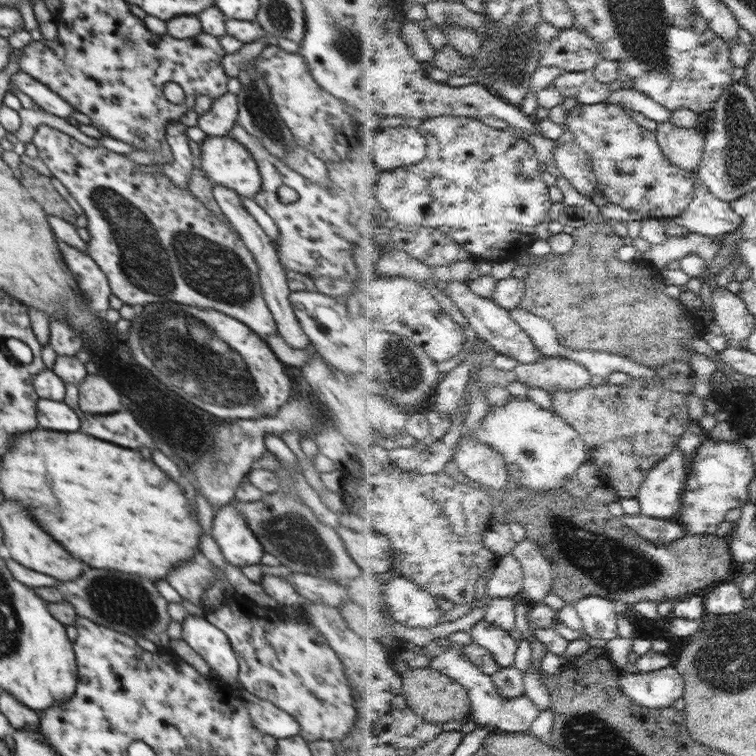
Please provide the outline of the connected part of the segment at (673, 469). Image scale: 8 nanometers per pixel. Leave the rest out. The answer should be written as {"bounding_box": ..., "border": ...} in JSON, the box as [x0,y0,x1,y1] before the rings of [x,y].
{"bounding_box":[637,448,688,519],"border":[[[676,448],[650,472],[637,496],[644,515],[668,519],[681,512],[688,486],[688,462],[684,452]]]}

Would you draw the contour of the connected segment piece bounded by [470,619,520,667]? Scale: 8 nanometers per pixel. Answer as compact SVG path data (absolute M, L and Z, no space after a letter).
M483 619L472 628L470 635L474 642L489 648L502 666L511 667L517 664L520 641L510 631Z

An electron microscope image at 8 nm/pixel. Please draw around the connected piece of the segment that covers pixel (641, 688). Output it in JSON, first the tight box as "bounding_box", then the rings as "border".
{"bounding_box":[620,667,687,709],"border":[[[674,667],[651,673],[625,672],[620,677],[622,688],[636,704],[649,709],[663,709],[684,698],[687,682]]]}

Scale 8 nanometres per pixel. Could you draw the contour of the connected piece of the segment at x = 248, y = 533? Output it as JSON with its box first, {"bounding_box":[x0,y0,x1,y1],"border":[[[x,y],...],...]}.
{"bounding_box":[212,503,266,568],"border":[[[233,503],[218,509],[213,522],[212,539],[217,542],[226,562],[239,568],[260,563],[266,552]]]}

